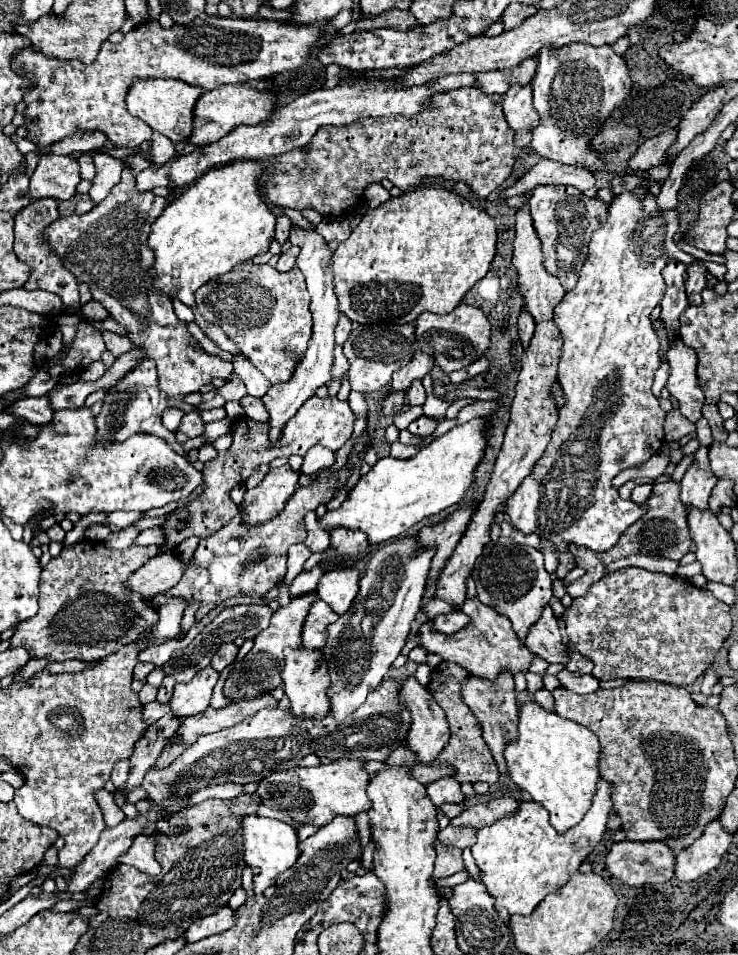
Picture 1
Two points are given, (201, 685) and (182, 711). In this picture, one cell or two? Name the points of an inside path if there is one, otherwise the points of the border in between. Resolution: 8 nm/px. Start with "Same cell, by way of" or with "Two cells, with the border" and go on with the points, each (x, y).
Same cell, by way of (185, 708)

